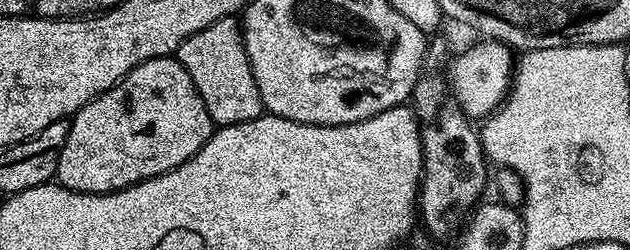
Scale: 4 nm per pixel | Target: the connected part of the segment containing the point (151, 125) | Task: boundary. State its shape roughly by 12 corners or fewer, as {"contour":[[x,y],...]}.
{"contour":[[173,56],[71,118],[56,183],[114,192],[175,170],[211,114]]}

